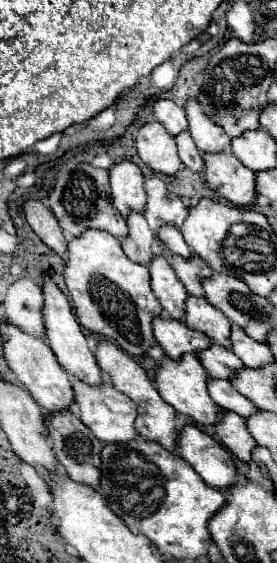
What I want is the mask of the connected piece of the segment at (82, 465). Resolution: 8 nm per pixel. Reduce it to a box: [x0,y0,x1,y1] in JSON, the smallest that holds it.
[47,413,103,491]

